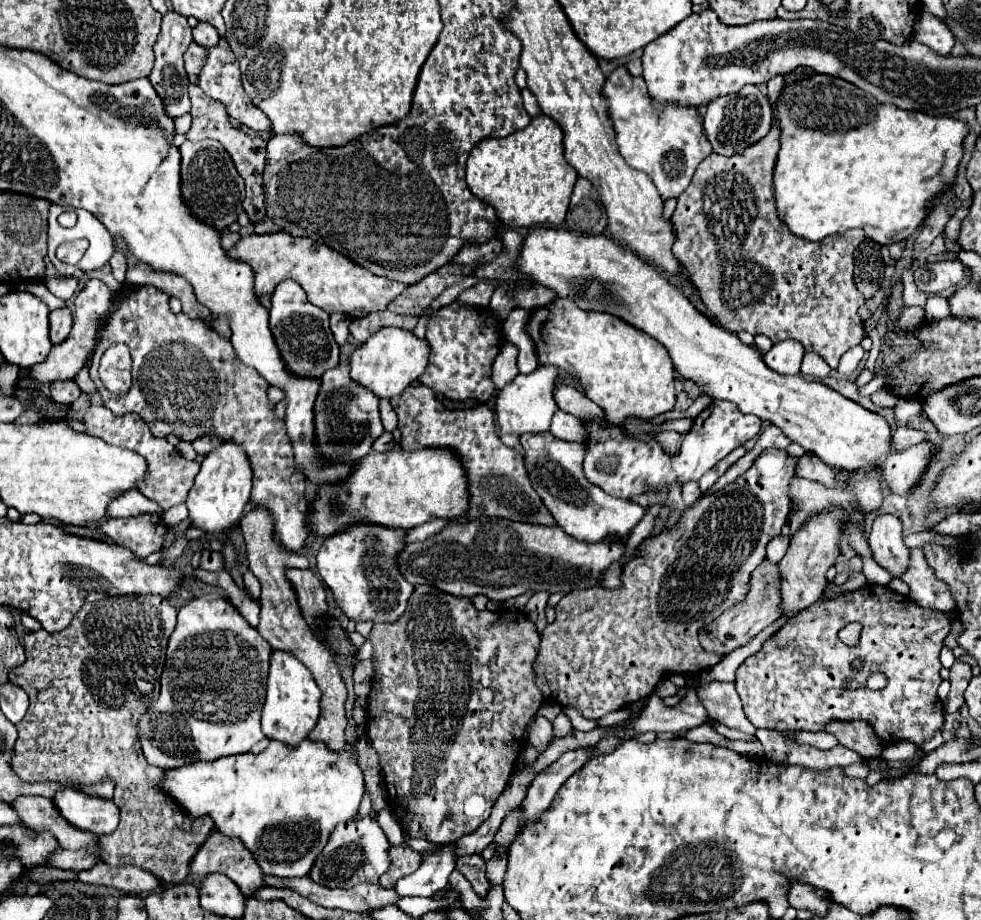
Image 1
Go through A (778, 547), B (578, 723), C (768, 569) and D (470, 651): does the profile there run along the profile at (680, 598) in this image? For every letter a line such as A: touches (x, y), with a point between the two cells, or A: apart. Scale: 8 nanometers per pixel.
A: touches (767, 544)
B: touches (581, 714)
C: touches (723, 612)
D: touches (532, 672)

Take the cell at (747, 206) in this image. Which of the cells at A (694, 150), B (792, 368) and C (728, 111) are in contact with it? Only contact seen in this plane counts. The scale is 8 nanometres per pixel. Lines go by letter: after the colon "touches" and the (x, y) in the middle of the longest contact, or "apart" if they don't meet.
A: touches (694, 173)
B: touches (792, 339)
C: touches (746, 146)

